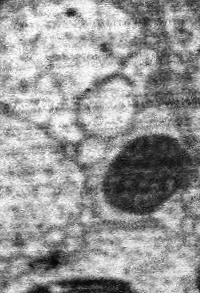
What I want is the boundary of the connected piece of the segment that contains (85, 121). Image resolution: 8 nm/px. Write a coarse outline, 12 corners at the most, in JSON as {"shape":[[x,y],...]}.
{"shape":[[123,76],[79,100],[79,124],[97,138],[127,132],[137,114]]}

